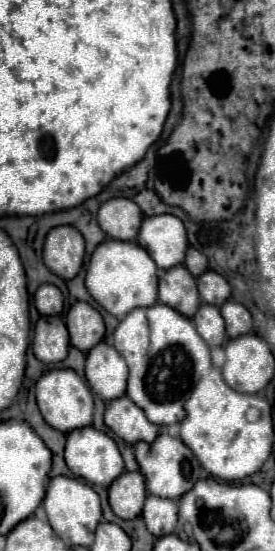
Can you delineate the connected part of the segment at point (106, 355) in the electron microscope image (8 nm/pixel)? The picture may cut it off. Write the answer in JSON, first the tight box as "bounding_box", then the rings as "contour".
{"bounding_box":[85,342,127,402],"contour":[[[99,342],[95,348],[91,348],[91,352],[87,352],[85,378],[93,392],[109,402],[125,394],[127,364],[113,346]]]}

